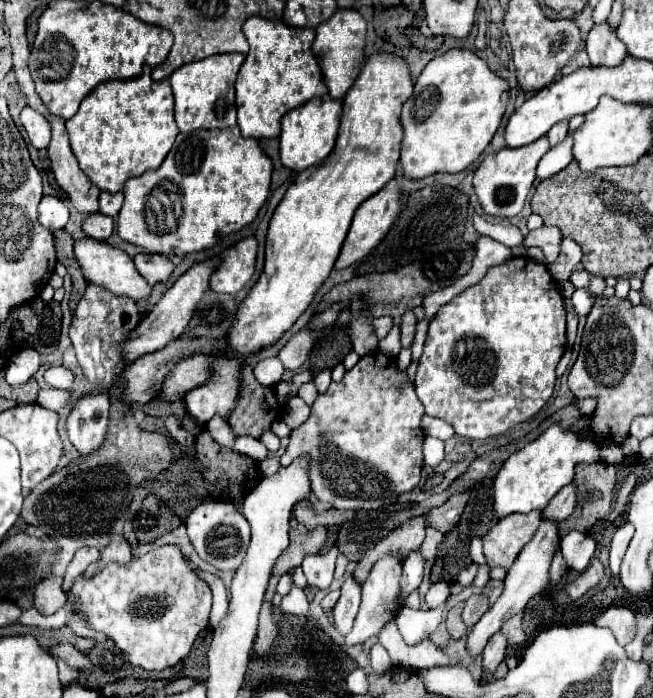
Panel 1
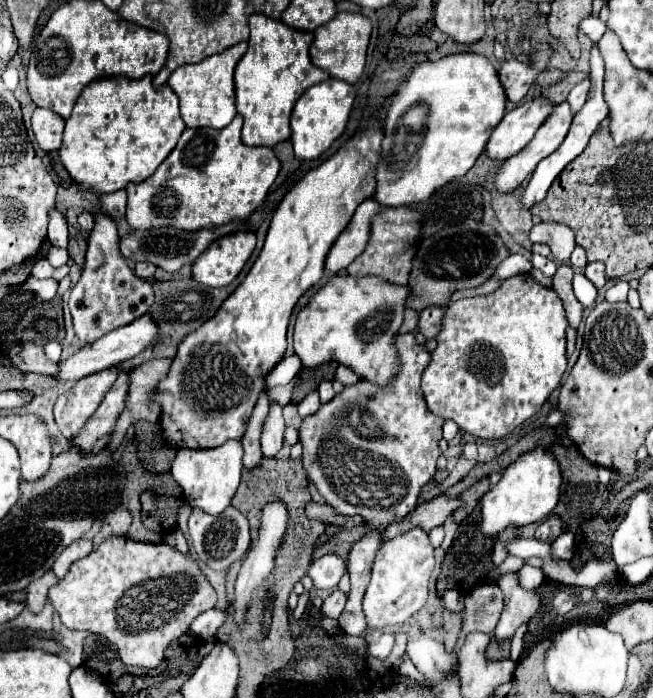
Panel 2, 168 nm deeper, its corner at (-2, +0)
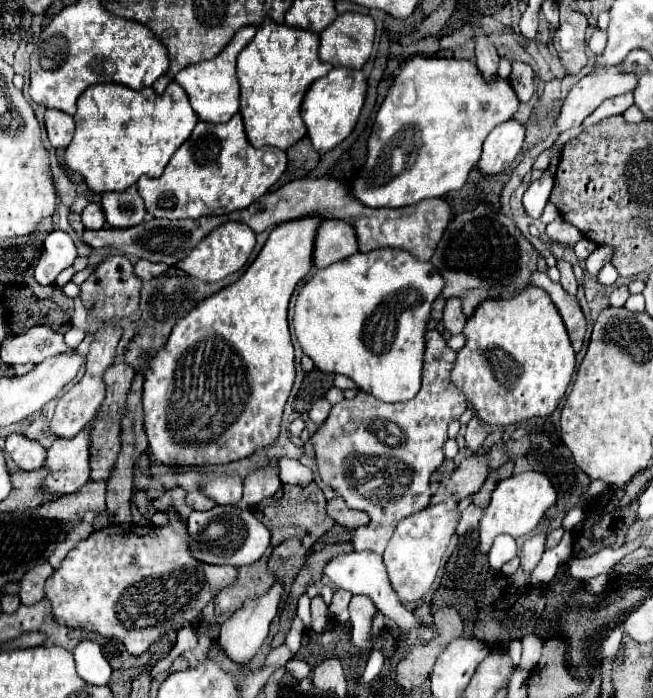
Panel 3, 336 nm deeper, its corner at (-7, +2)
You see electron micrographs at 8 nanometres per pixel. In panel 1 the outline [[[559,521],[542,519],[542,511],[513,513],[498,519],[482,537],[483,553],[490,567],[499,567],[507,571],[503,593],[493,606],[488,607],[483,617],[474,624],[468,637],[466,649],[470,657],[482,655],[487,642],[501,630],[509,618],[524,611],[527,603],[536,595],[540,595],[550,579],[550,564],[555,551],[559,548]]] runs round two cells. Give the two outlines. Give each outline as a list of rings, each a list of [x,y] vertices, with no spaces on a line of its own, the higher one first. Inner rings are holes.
[[[542,511],[513,513],[498,519],[482,537],[486,563],[509,571],[522,548],[537,533],[540,521]]]
[[[542,519],[537,533],[533,535],[532,540],[522,548],[522,552],[516,557],[511,569],[507,571],[505,576],[503,593],[499,596],[493,606],[488,607],[483,617],[481,617],[477,624],[474,624],[468,637],[466,637],[466,649],[470,657],[477,657],[482,655],[486,648],[487,642],[501,630],[509,618],[524,611],[527,603],[536,595],[540,595],[550,579],[550,564],[553,560],[555,551],[559,548],[561,537],[559,537],[559,521],[552,519]]]

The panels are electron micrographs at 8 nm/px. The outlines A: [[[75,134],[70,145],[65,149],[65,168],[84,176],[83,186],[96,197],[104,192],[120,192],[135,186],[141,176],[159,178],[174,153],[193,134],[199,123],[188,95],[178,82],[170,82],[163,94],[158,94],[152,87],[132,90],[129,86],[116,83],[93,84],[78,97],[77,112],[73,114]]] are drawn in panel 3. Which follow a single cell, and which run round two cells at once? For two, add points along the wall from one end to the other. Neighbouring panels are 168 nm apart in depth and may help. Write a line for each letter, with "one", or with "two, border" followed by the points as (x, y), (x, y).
A: one

